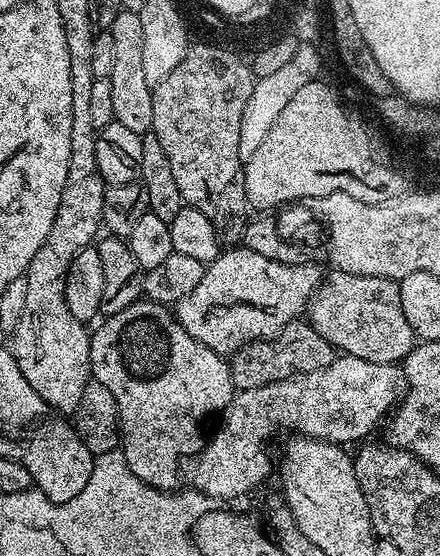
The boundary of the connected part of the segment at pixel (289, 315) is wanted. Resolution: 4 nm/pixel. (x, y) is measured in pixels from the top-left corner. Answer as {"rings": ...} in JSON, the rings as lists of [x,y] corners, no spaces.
{"rings":[[[232,245],[229,251],[221,250],[215,260],[204,268],[202,281],[182,301],[175,304],[174,314],[177,321],[204,347],[214,353],[231,357],[237,351],[260,340],[271,341],[290,323],[297,322],[305,314],[312,292],[322,282],[321,268],[311,263],[294,264],[291,261],[279,263],[270,257],[261,257],[248,247]]]}

